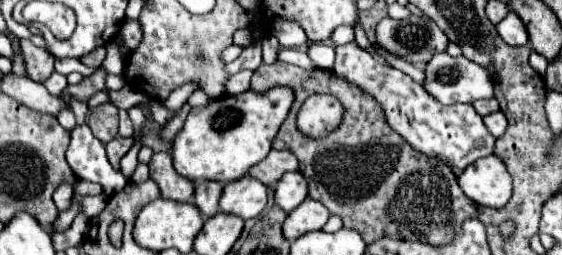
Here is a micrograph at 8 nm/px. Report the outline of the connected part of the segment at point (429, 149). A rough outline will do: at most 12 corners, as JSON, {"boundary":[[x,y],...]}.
{"boundary":[[355,42],[335,74],[379,102],[385,122],[459,176],[493,154],[471,104],[443,106]]}

